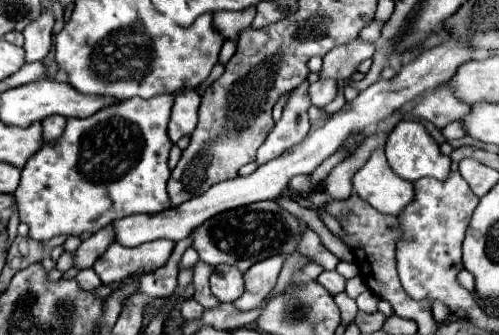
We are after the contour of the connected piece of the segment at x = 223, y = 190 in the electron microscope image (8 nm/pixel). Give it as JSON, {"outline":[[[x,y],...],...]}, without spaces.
{"outline":[[[449,40],[449,42],[445,42],[437,48],[421,52],[415,60],[403,64],[395,78],[377,80],[367,90],[359,92],[359,96],[355,100],[347,102],[339,112],[327,114],[325,118],[313,122],[309,134],[305,136],[305,140],[301,144],[283,152],[279,158],[259,166],[253,174],[237,176],[237,178],[219,182],[219,184],[211,186],[205,194],[201,194],[197,198],[191,198],[183,206],[169,208],[169,210],[159,212],[159,214],[131,214],[131,216],[119,218],[117,222],[111,224],[113,234],[115,234],[113,240],[119,242],[121,246],[139,246],[139,244],[153,242],[153,240],[159,240],[159,238],[169,238],[173,242],[179,242],[179,240],[187,238],[187,234],[195,226],[201,226],[201,222],[213,218],[215,214],[221,214],[221,212],[231,210],[231,208],[247,206],[247,204],[253,204],[253,202],[259,202],[259,200],[275,200],[277,196],[283,194],[283,190],[287,188],[287,184],[293,176],[311,174],[325,158],[329,158],[333,152],[337,152],[347,142],[347,138],[351,138],[353,134],[359,134],[367,128],[375,128],[389,114],[405,108],[409,102],[423,96],[427,90],[433,90],[435,86],[441,86],[443,82],[447,82],[455,74],[455,70],[463,62],[469,62],[471,58],[473,58],[473,48],[469,48],[465,44],[459,44],[455,40]]]}

